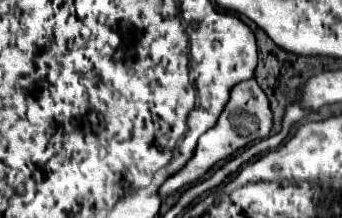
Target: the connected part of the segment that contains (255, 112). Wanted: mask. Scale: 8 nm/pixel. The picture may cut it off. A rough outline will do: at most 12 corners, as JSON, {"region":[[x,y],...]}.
{"region":[[255,78],[237,84],[193,158],[165,184],[165,198],[273,130]]}

